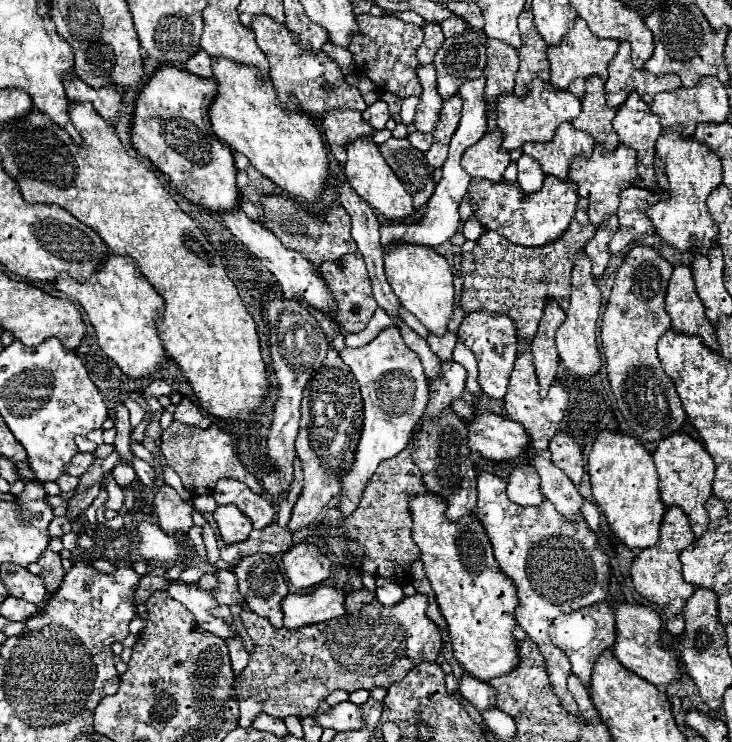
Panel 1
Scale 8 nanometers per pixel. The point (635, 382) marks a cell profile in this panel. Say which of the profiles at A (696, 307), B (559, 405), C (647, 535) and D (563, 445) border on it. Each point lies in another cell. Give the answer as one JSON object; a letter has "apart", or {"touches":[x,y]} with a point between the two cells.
{"A":{"touches":[664,299]},"B":"apart","C":{"touches":[637,440]},"D":"apart"}

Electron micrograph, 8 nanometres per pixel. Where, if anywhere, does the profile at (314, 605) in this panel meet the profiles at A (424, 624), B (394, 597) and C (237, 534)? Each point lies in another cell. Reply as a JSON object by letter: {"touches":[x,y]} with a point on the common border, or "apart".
{"A":{"touches":[312,624]},"B":"apart","C":"apart"}

